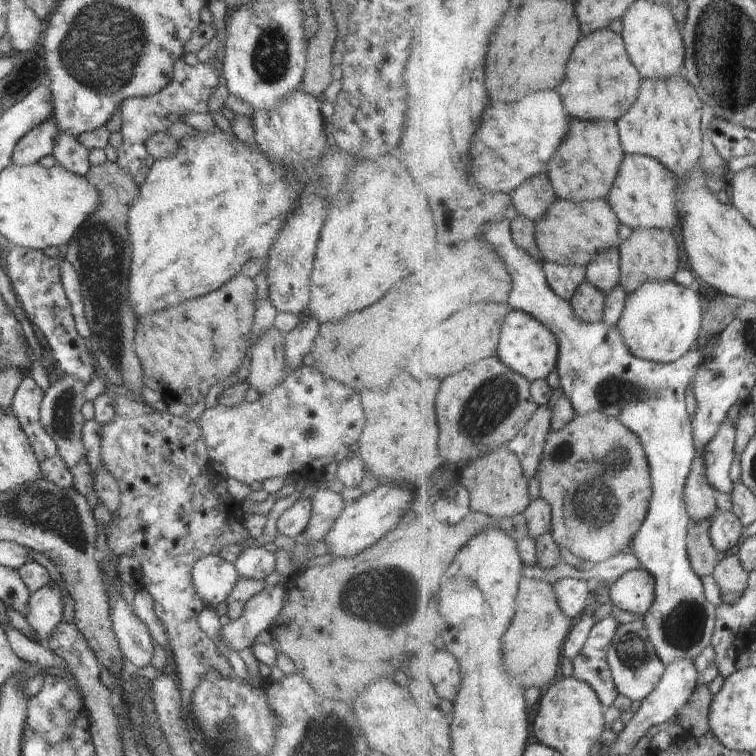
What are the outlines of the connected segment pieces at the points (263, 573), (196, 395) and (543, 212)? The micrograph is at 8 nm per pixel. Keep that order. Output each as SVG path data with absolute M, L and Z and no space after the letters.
M262 546L242 549L233 565L240 576L257 581L264 581L266 576L276 570L273 553Z
M240 272L214 292L183 300L176 306L151 312L151 315L138 319L134 335L135 353L142 367L145 384L156 393L160 392L166 401L180 400L190 408L202 402L214 384L236 375L248 356L248 348L251 348L257 292L255 281Z
M540 173L535 178L528 179L523 186L512 192L511 196L518 214L527 216L536 222L543 219L551 210L555 200L559 199L548 173Z

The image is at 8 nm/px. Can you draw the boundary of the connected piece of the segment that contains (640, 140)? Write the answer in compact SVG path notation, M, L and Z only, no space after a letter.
M683 76L670 79L643 79L640 104L620 120L620 132L628 154L642 154L657 158L678 177L687 175L700 165L703 153L702 116L703 97L699 89Z

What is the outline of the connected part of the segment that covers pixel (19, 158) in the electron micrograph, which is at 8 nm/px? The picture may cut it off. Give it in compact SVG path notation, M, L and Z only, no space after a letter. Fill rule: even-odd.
M55 117L27 132L14 147L11 164L18 166L38 163L43 156L52 155L55 138L62 133L56 126Z

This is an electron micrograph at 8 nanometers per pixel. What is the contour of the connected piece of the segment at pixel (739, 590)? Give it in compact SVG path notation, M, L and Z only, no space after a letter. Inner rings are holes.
M737 554L721 560L714 577L721 588L724 603L735 605L744 598L751 580L751 572L743 565L741 556Z

